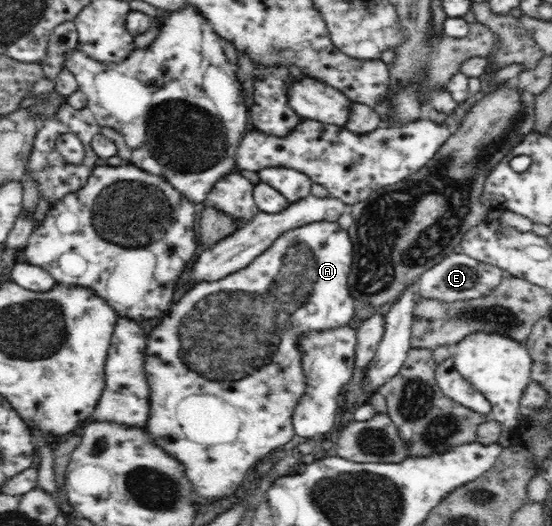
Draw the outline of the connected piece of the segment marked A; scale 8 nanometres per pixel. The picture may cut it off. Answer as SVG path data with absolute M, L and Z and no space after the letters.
M312 222L286 230L272 243L272 247L268 247L266 252L262 253L260 257L254 258L241 270L233 271L225 278L213 282L196 282L176 303L172 304L172 307L169 307L170 311L162 318L162 321L147 334L145 375L150 384L151 408L145 429L152 439L181 463L186 477L193 485L194 506L213 503L228 495L233 498L232 493L235 493L236 489L240 487L240 483L246 479L248 471L256 465L256 461L260 461L264 455L279 453L279 447L294 437L293 411L308 385L301 364L303 360L301 359L301 345L297 339L304 334L314 334L320 330L334 330L350 325L355 320L356 304L348 286L353 252L354 245L350 234L348 230L342 229L338 222Z

